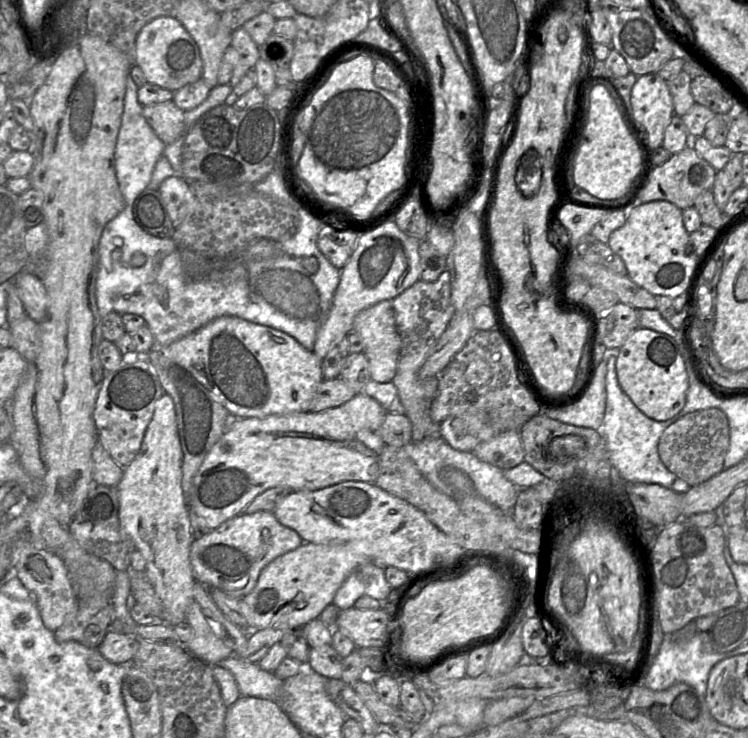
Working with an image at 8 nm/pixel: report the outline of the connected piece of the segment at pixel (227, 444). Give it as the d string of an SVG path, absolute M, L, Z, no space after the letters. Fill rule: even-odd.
M361 392L356 394L346 403L338 407L329 408L323 411L297 412L286 415L270 415L265 418L238 419L232 425L232 427L226 431L222 437L213 445L193 479L190 494L188 496L188 508L193 530L211 531L219 527L225 521L243 513L243 510L254 500L256 496L270 488L288 487L293 491L315 491L345 481L375 483L379 474L378 458L384 446L386 445L379 435L379 428L384 422L386 415L387 411L377 400Z

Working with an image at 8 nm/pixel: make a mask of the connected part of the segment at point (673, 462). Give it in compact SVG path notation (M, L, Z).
M717 408L696 410L677 419L662 433L658 454L665 467L691 487L697 486L724 470L723 463L729 448L729 425L726 415Z

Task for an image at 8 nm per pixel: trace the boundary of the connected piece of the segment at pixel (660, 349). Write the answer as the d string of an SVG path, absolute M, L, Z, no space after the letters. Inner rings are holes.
M638 327L619 348L616 373L622 390L647 417L665 421L684 407L689 379L677 342L669 335Z

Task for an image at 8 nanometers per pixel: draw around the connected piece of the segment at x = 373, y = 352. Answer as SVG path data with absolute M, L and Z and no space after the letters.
M383 300L359 312L354 319L352 332L357 332L362 338L371 379L380 383L391 382L397 372L401 350L401 336L396 326L393 301Z

